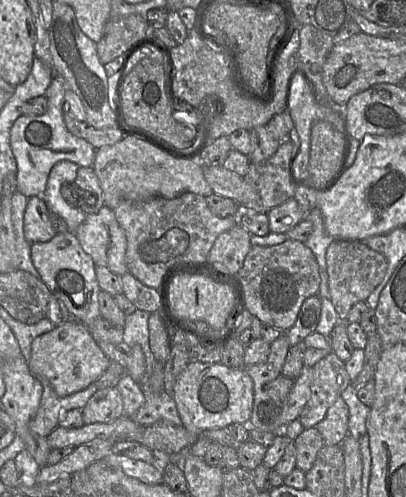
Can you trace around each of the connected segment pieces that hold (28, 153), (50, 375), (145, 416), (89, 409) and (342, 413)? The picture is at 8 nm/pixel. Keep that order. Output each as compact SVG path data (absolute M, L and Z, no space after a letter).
M55 74L45 94L47 111L38 116L21 115L11 127L10 146L17 163L16 190L27 198L43 197L50 171L57 162L67 160L82 167L93 165L97 149L85 139L70 133L65 125L62 111L65 91L63 78Z
M69 319L33 340L28 368L33 376L45 377L57 395L68 396L94 383L110 362L87 327L80 321Z
M141 382L145 401L139 410L131 417L132 421L137 422L141 426L149 426L158 422L167 422L176 426L181 426L182 422L177 410L176 403L172 396L169 396L165 391L155 393L146 386L145 382Z
M118 387L97 389L84 406L84 424L109 423L123 416L123 402Z
M339 396L327 410L322 421L316 424L325 445L341 445L348 435L349 410L345 401Z

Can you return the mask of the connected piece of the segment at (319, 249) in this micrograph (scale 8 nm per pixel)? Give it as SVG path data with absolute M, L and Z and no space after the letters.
M316 206L307 216L303 219L309 219L313 224L313 231L306 240L305 245L311 249L316 257L319 271L321 271L320 278L320 294L321 298L330 299L327 263L326 263L326 251L328 246L335 240L330 236L324 227L324 218L320 209Z

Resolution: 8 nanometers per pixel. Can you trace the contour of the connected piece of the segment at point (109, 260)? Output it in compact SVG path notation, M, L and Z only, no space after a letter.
M104 205L97 213L87 214L74 234L95 265L105 266L119 276L129 272L126 234L113 209Z

